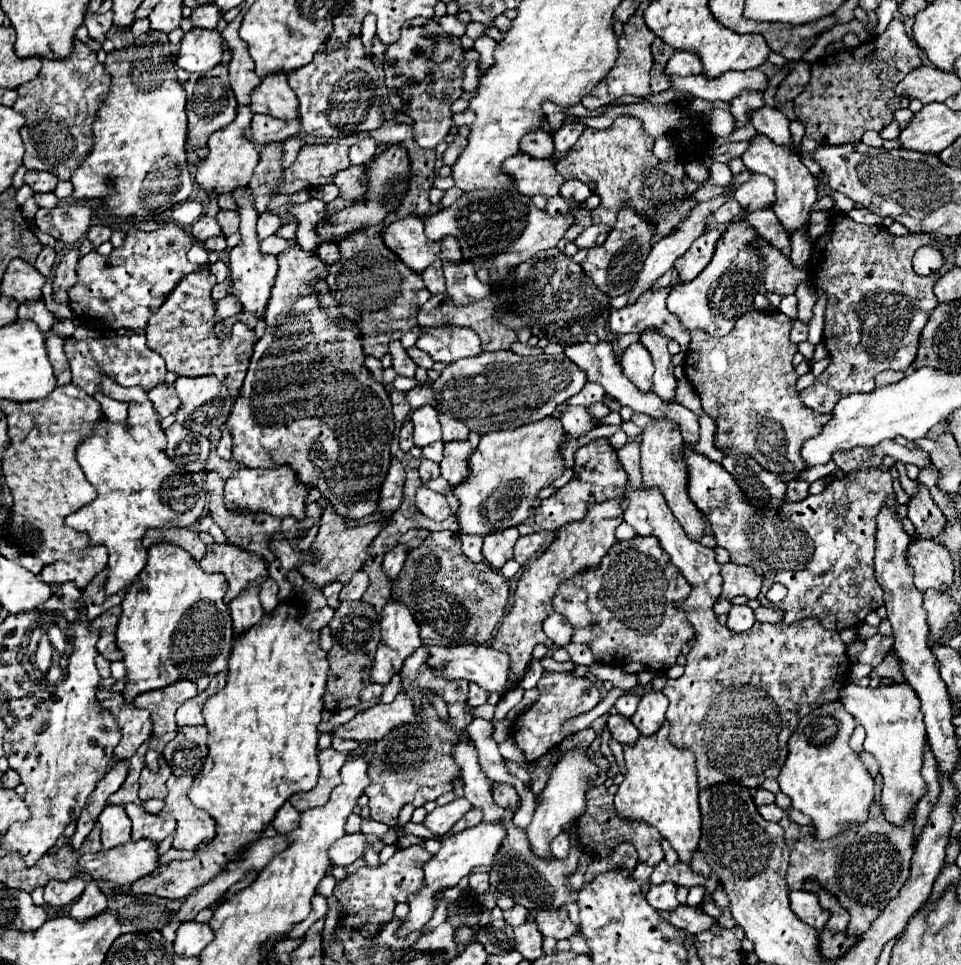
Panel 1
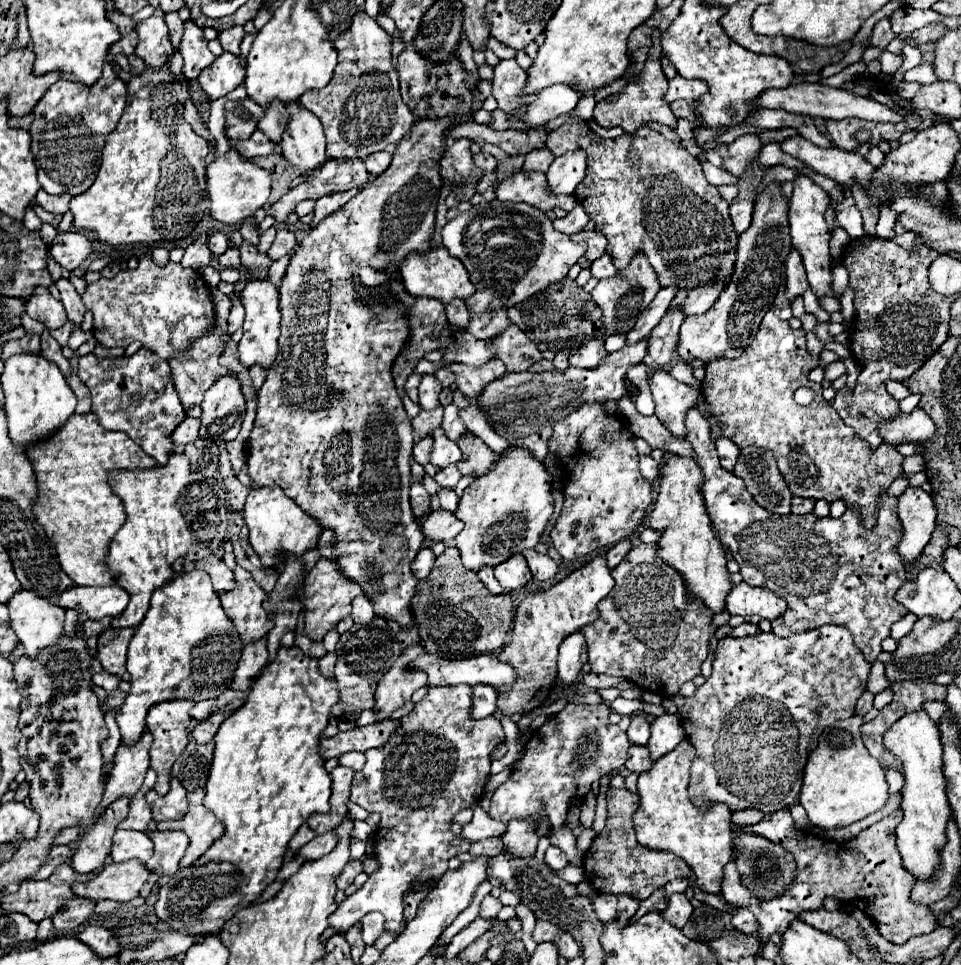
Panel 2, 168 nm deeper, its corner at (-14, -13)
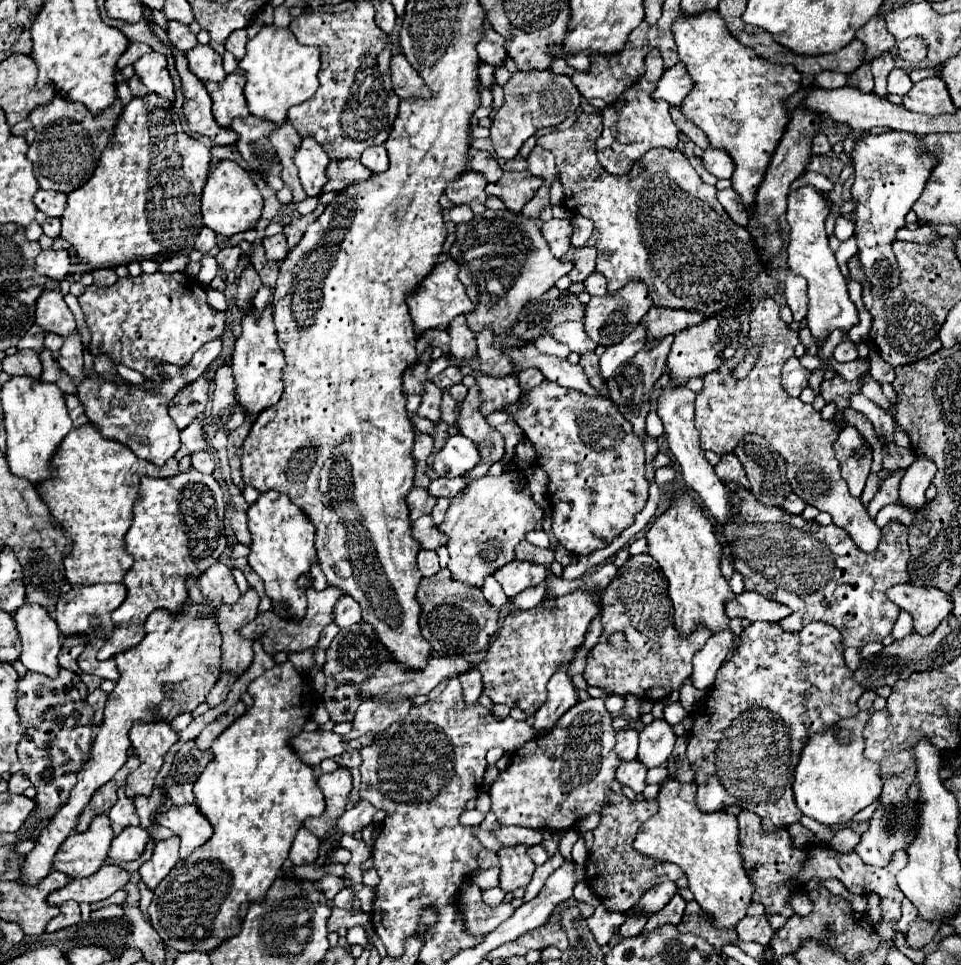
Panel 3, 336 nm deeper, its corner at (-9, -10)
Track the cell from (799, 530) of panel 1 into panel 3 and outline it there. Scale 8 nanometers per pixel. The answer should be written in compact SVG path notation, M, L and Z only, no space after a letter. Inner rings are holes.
M739 487L733 493L733 505L737 509L737 515L733 517L731 525L723 527L723 533L727 537L727 543L731 547L733 555L733 567L743 575L745 591L757 591L763 597L775 599L779 603L785 603L791 607L791 615L779 625L789 633L799 633L805 623L811 621L823 621L831 623L839 633L843 641L843 659L845 665L855 671L861 663L859 649L865 643L871 641L883 641L887 635L891 635L893 623L899 617L897 605L887 601L885 591L899 583L909 583L907 577L907 563L909 563L909 545L907 545L907 527L903 523L891 523L883 529L883 541L877 551L863 553L857 549L857 545L851 541L851 537L839 529L837 525L821 527L815 521L807 521L801 515L793 515L783 511L781 507L769 507L763 505L751 491Z

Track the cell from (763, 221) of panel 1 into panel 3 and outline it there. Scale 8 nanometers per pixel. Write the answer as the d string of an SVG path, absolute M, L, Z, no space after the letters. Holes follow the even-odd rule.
M787 271L785 299L793 311L793 319L803 321L807 317L807 281L799 275L793 275L791 271Z

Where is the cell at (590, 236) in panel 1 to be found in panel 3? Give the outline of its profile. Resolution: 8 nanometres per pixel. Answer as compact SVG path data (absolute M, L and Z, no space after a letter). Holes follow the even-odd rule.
M591 273L591 277L587 277L587 281L583 283L585 285L585 291L591 295L591 297L603 297L607 295L607 285L605 285L605 277L601 273Z

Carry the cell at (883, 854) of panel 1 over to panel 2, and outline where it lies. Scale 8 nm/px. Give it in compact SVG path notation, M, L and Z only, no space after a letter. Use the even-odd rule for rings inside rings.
M788 808L766 814L756 826L748 826L746 832L754 832L772 842L780 842L786 850L790 850L798 866L796 880L790 884L790 890L784 896L772 898L768 902L758 902L744 886L728 886L726 866L722 880L722 896L728 904L748 908L756 916L756 936L760 944L766 944L774 932L784 932L794 920L794 916L798 916L802 910L822 908L824 898L836 898L844 904L852 904L874 920L880 936L884 936L892 944L904 944L912 936L932 932L936 926L936 918L926 904L918 904L910 898L916 878L906 868L902 868L902 858L896 848L894 836L896 826L898 820L880 820L870 828L864 828L856 838L848 842L836 842L798 830Z

